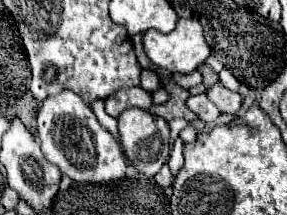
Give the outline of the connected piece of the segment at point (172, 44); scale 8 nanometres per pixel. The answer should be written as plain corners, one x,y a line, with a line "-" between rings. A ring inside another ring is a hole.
178,18
170,34
158,30
144,32
144,52
162,70
190,74
210,56
202,26
194,18

